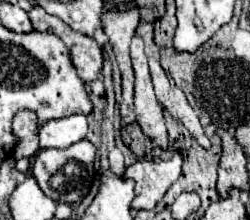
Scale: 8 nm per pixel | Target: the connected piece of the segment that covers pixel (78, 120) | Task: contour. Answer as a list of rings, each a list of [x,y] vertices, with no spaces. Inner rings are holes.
[[[68,115],[62,119],[46,121],[40,127],[40,147],[66,149],[76,141],[82,141],[86,137],[86,131],[88,131],[88,123],[84,115]]]

